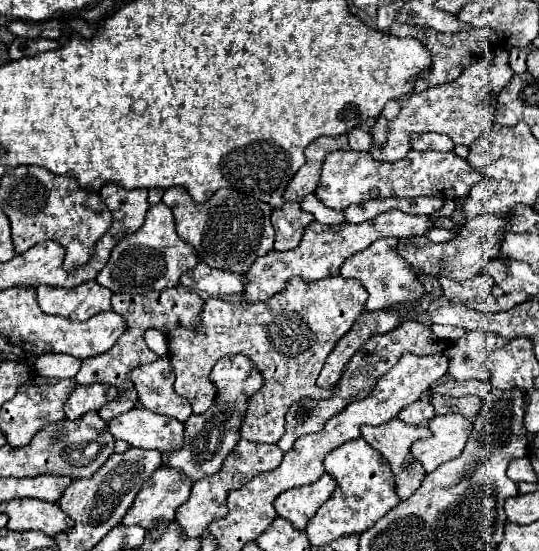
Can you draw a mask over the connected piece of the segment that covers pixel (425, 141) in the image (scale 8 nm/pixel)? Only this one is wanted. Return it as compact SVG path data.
M414 134L412 136L412 148L414 150L438 150L438 152L448 152L454 148L454 142L444 136L444 134Z

